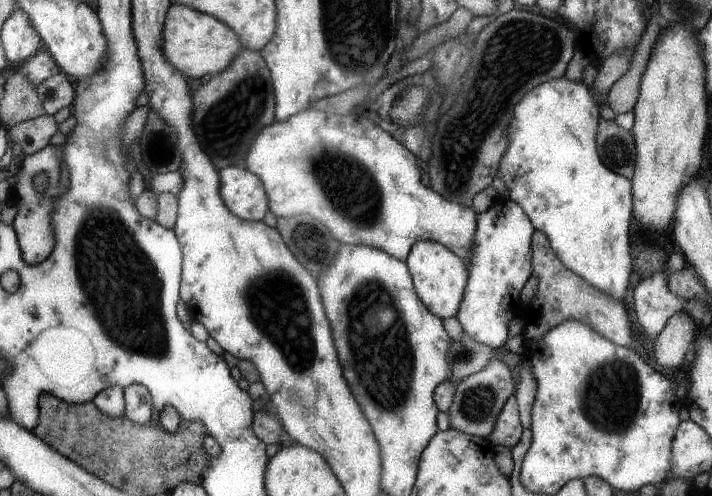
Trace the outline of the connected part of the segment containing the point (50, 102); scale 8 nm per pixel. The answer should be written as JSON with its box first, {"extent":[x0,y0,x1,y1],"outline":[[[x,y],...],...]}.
{"extent":[36,71,75,116],"outline":[[[64,71],[50,76],[36,88],[45,112],[52,116],[62,108],[71,108],[75,91]]]}

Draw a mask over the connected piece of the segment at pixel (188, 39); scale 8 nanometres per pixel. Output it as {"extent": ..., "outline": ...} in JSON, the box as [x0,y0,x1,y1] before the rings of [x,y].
{"extent":[162,2,242,78],"outline":[[[180,2],[171,4],[168,9],[162,39],[163,54],[174,68],[184,72],[186,76],[202,78],[206,75],[220,74],[228,70],[228,66],[242,48],[240,36],[219,18],[194,10]]]}

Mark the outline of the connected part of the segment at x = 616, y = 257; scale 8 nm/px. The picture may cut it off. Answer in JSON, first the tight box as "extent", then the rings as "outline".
{"extent":[498,75,635,300],"outline":[[[564,75],[528,90],[516,104],[512,120],[504,128],[508,150],[500,160],[498,176],[505,180],[509,198],[527,212],[535,230],[548,236],[556,256],[567,268],[614,300],[622,300],[628,292],[628,282],[632,276],[630,224],[632,202],[635,200],[632,200],[632,182],[616,176],[600,162],[596,152],[599,117],[599,106],[585,82],[572,82]]]}

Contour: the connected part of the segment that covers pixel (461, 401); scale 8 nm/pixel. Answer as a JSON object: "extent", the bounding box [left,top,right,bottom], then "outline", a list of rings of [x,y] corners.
{"extent":[447,356,515,439],"outline":[[[494,356],[482,370],[467,376],[457,385],[454,402],[447,410],[450,426],[468,435],[486,439],[495,430],[504,403],[515,394],[514,382],[511,368],[500,360],[500,356]]]}

